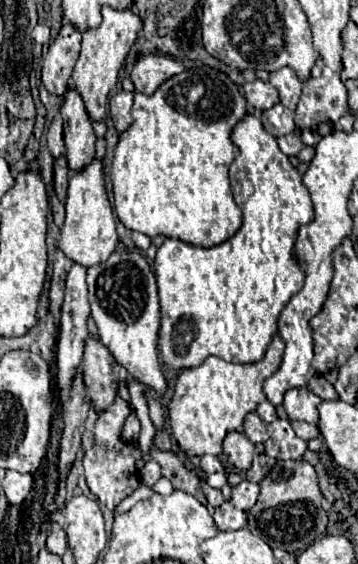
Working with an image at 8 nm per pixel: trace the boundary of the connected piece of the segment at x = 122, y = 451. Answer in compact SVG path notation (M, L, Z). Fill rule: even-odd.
M116 396L116 400L98 414L96 428L94 428L94 444L90 450L86 450L82 460L84 476L90 492L98 496L98 502L110 510L114 510L126 496L130 496L140 486L140 476L134 464L132 446L126 440L122 440L122 426L130 412L132 408L128 406L128 402Z

